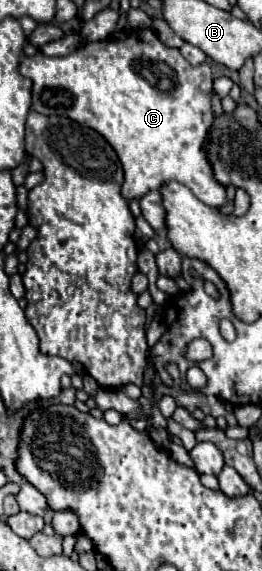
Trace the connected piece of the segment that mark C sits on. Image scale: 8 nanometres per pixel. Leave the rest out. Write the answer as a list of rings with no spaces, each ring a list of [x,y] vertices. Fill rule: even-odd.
[[[150,28],[132,30],[126,38],[106,38],[98,42],[84,42],[78,50],[66,56],[46,56],[36,52],[34,56],[24,56],[20,60],[20,74],[34,82],[32,86],[32,108],[38,114],[68,116],[78,124],[86,124],[102,134],[108,144],[116,150],[118,160],[124,170],[122,196],[134,200],[148,190],[158,190],[164,182],[176,180],[192,190],[192,194],[208,206],[220,208],[228,202],[226,188],[214,180],[210,172],[210,162],[202,144],[206,144],[206,132],[214,122],[214,112],[210,106],[212,92],[212,72],[210,66],[192,66],[184,60],[178,48],[168,48]]]

